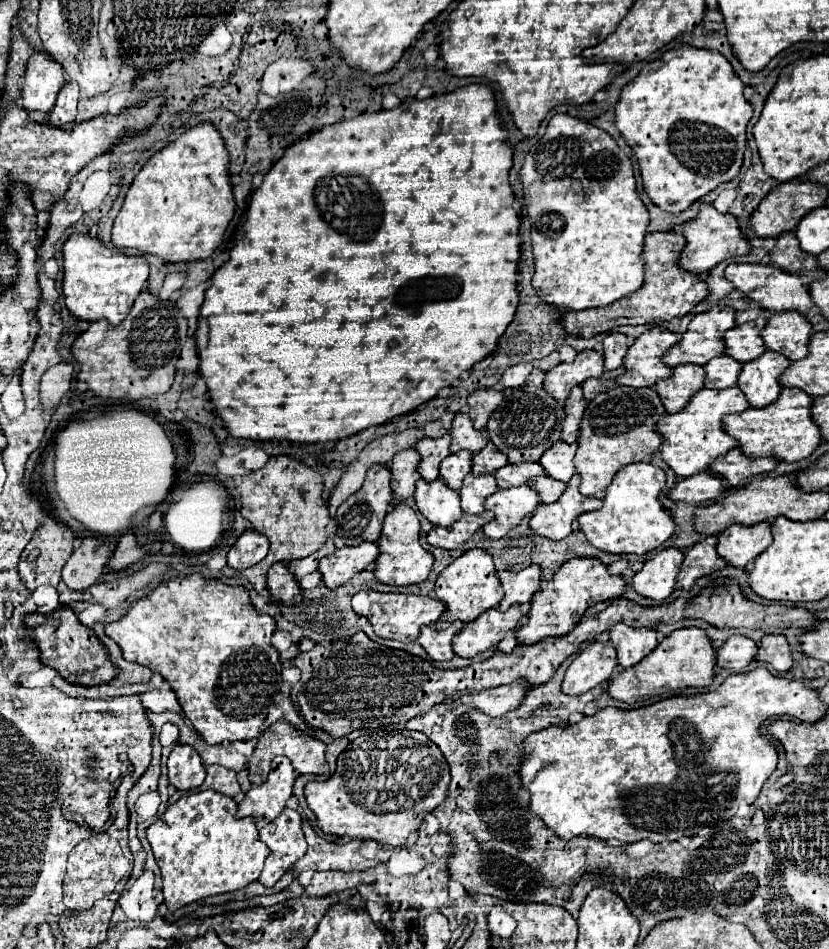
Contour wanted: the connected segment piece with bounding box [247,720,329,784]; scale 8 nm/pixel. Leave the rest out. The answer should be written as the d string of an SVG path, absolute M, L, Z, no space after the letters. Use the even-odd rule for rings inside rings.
M279 720L275 724L271 724L257 740L257 746L251 754L251 758L247 760L247 770L249 770L249 780L251 784L263 784L267 780L267 774L269 774L269 766L271 766L271 760L275 756L287 756L293 764L293 768L299 772L299 774L329 774L329 766L327 766L327 760L325 760L325 744L321 740L315 740L307 734L301 734L297 732L289 722L285 720Z

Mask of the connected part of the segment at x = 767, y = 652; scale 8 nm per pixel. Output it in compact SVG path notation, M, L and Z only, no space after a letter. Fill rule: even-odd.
M767 634L759 642L759 650L755 654L755 660L769 662L777 672L787 672L793 664L789 654L789 644L781 634Z

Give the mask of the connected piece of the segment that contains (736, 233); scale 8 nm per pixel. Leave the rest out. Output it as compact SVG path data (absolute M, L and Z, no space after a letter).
M701 204L699 216L687 224L675 226L675 232L685 234L685 238L687 238L687 246L683 248L683 254L679 260L679 266L683 266L687 272L703 274L703 272L709 272L711 268L715 268L723 260L751 252L751 244L747 242L745 234L741 232L737 218L731 214L721 214L709 204Z

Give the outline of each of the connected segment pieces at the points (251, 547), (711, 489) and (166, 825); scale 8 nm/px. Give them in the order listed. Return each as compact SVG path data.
M249 530L239 536L239 540L233 544L233 548L227 554L227 564L233 570L245 570L255 566L265 558L269 552L269 540L263 534L257 534L255 530Z
M697 472L689 478L679 480L667 496L675 502L689 502L689 504L707 504L715 498L719 498L725 490L725 484L721 478L717 478L711 472Z
M215 790L179 798L149 828L147 840L163 876L165 906L175 912L201 898L241 890L255 882L269 854L257 836L253 818L237 820L237 804Z

